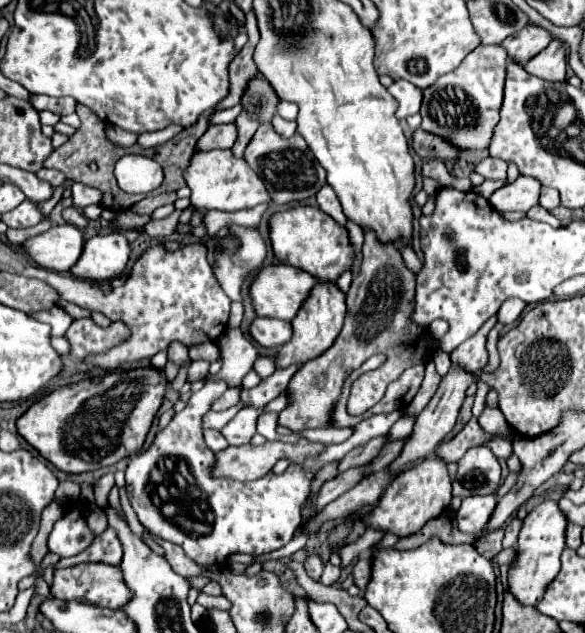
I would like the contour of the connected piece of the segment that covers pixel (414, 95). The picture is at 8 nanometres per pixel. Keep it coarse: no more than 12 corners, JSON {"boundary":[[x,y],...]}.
{"boundary":[[394,81],[388,91],[400,103],[396,117],[420,111],[422,91],[410,81]]}

